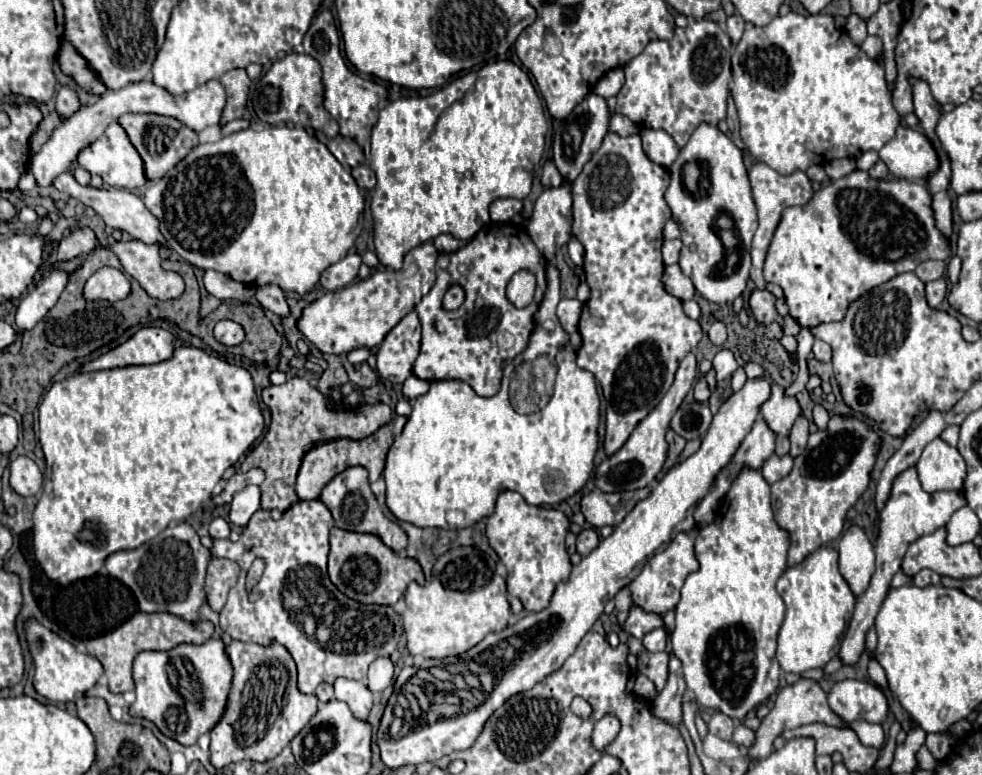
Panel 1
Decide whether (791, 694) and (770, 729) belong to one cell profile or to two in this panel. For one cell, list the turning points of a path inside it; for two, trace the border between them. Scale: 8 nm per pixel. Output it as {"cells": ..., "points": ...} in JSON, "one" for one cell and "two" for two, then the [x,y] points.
{"cells":"one","points":[[782,711]]}

